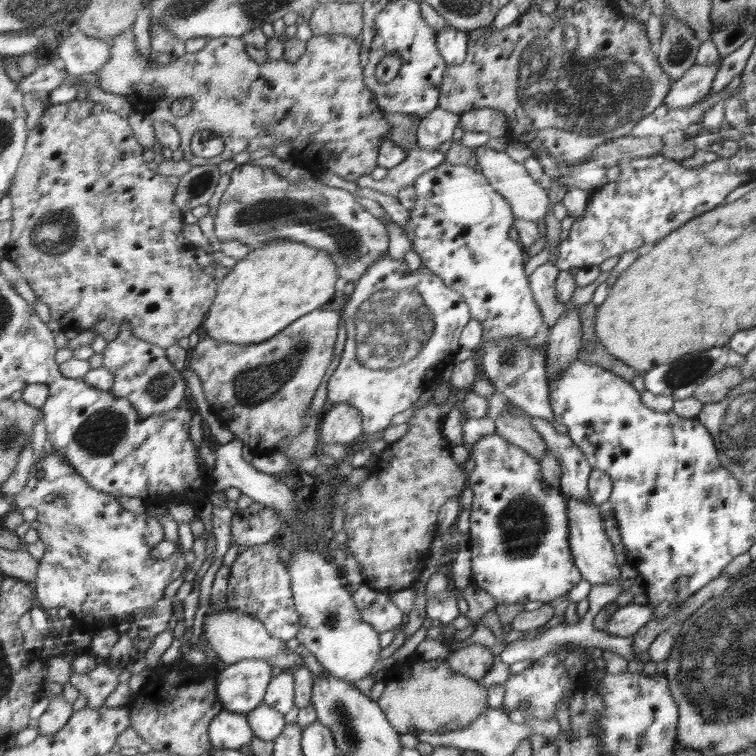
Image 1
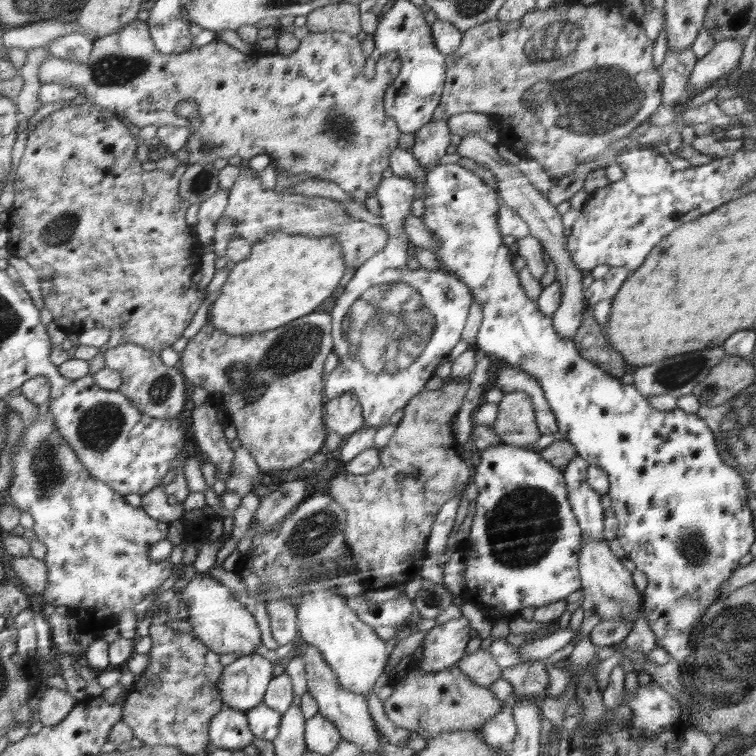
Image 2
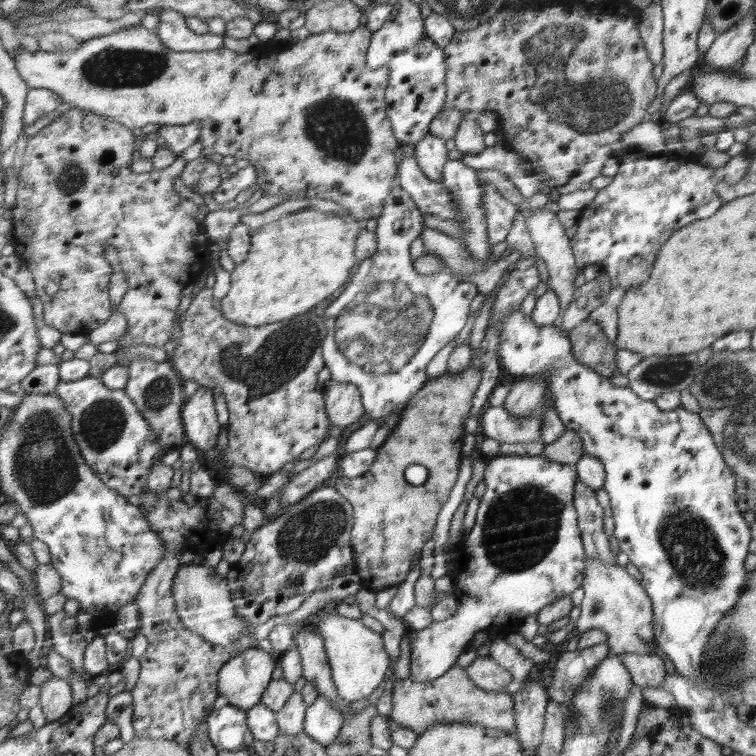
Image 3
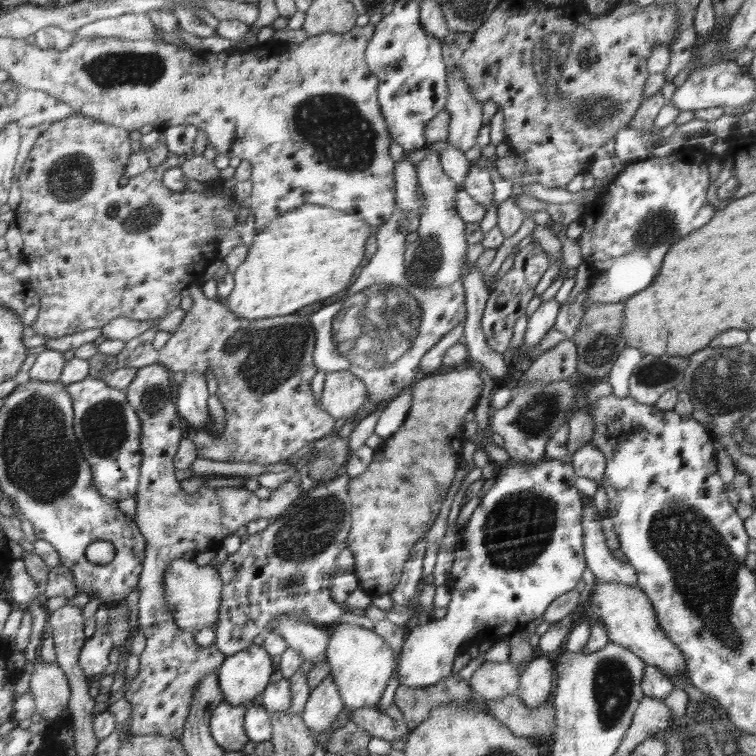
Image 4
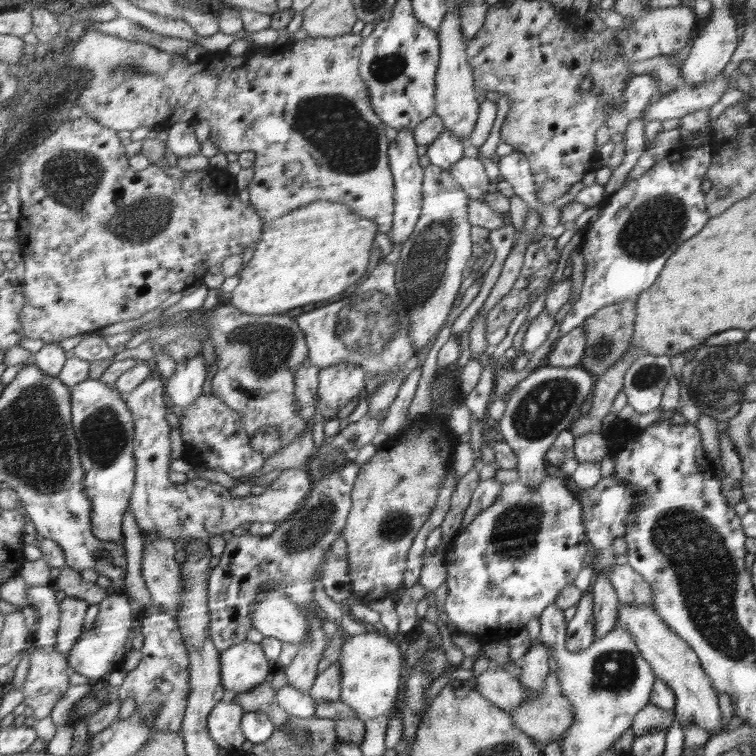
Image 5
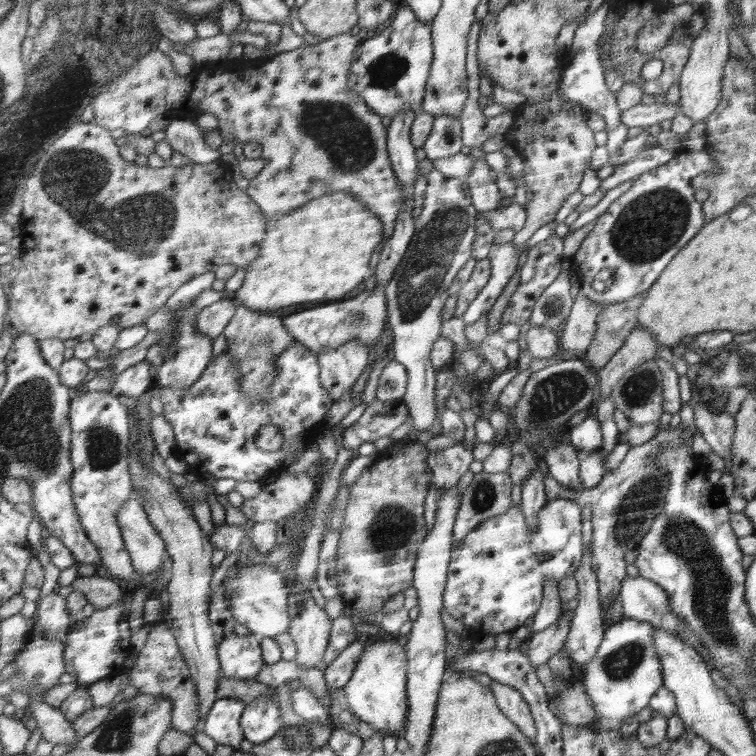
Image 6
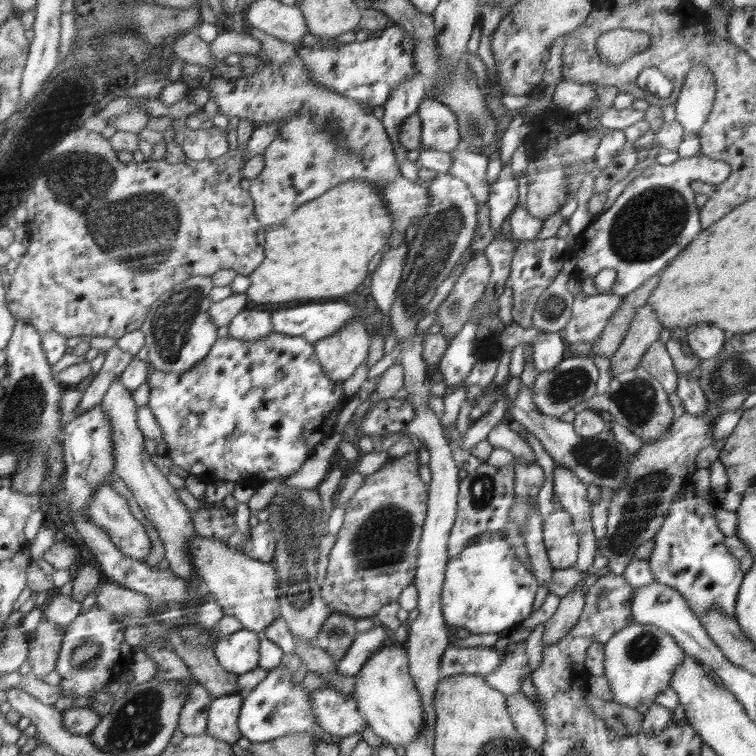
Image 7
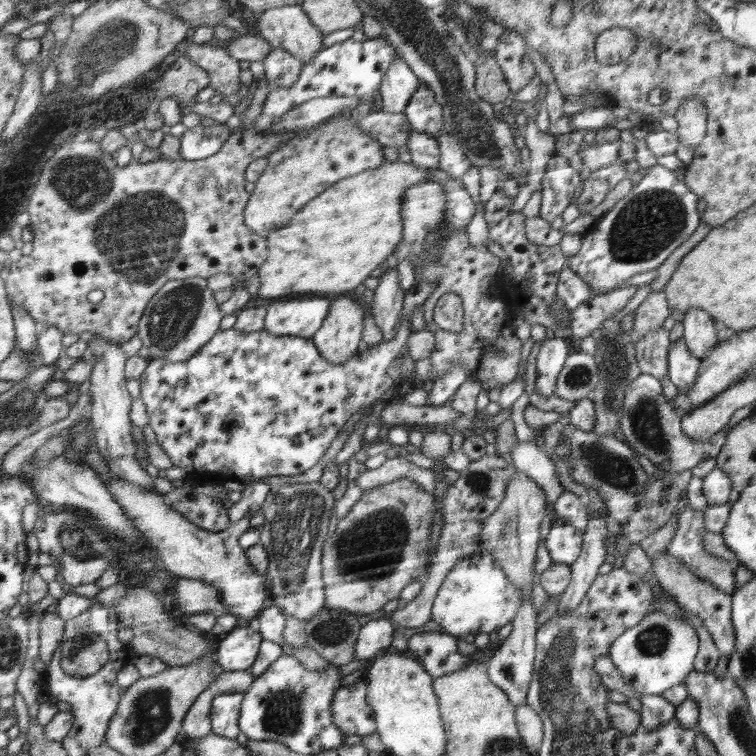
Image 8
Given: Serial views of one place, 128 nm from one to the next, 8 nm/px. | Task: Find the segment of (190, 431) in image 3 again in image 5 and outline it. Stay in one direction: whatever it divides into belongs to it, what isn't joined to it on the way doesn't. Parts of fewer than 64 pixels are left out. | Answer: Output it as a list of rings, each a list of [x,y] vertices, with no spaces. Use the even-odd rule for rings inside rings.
[[[202,355],[192,356],[188,362],[179,364],[177,371],[167,382],[170,401],[183,407],[194,405],[202,396],[204,376],[206,366]]]

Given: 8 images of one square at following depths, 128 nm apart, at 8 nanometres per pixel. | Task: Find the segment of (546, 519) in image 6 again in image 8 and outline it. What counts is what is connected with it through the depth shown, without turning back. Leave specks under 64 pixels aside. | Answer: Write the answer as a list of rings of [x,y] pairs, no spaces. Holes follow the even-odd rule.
[[[554,516],[546,548],[552,562],[571,565],[583,550],[583,533],[567,520]],[[476,550],[469,558],[455,564],[446,575],[434,599],[431,620],[438,622],[445,633],[455,637],[490,634],[510,624],[524,603],[519,586],[511,582],[507,572],[495,561],[494,554],[491,551]]]

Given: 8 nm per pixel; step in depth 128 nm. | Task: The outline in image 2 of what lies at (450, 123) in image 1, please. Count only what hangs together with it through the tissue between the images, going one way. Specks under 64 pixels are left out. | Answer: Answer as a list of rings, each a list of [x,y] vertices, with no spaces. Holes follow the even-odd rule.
[[[434,118],[415,133],[415,143],[411,151],[417,162],[430,172],[439,160],[446,154],[452,136],[447,125],[447,119],[435,120]]]

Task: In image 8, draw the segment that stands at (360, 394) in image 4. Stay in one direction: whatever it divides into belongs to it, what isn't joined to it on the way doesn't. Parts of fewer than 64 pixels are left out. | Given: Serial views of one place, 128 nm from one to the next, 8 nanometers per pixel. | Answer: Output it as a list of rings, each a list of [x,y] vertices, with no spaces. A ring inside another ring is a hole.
[[[344,296],[331,302],[324,324],[312,336],[312,342],[328,362],[344,364],[360,352],[358,344],[364,332],[364,314],[360,306]]]

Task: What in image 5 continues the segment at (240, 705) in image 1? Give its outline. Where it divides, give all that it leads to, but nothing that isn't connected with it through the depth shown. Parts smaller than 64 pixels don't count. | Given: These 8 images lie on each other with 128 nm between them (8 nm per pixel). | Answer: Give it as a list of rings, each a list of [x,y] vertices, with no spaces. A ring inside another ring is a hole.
[[[247,640],[223,650],[221,659],[222,683],[227,696],[248,692],[248,690],[253,689],[253,686],[260,684],[264,680],[269,680],[275,669],[274,664],[266,658],[260,643]]]

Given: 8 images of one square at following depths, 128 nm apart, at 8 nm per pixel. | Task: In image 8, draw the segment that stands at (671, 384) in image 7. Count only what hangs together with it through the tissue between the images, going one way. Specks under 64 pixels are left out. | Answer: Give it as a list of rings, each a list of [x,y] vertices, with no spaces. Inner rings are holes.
[[[663,327],[650,330],[640,338],[640,342],[635,344],[635,358],[638,360],[638,366],[642,369],[643,374],[650,374],[658,379],[668,376],[668,349],[670,344],[669,331]]]

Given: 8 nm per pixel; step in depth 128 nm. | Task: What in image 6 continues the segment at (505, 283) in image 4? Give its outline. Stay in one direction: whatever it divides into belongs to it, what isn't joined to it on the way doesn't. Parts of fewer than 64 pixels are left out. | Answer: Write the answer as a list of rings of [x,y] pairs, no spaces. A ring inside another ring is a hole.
[[[551,236],[544,241],[539,242],[532,249],[528,249],[521,260],[522,267],[520,268],[519,283],[516,286],[516,291],[512,294],[512,298],[508,302],[508,306],[502,314],[500,328],[505,324],[512,323],[519,327],[526,324],[533,308],[538,300],[539,296],[544,293],[544,290],[555,281],[555,278],[559,275],[561,268],[564,266],[566,257],[562,254],[563,238],[559,236]]]

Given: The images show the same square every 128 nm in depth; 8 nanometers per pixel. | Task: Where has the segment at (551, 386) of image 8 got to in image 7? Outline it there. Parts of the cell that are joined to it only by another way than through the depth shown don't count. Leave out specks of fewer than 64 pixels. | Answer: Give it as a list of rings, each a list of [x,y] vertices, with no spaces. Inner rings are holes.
[[[542,332],[532,342],[532,360],[537,372],[550,371],[559,366],[564,356],[564,342],[556,332]]]

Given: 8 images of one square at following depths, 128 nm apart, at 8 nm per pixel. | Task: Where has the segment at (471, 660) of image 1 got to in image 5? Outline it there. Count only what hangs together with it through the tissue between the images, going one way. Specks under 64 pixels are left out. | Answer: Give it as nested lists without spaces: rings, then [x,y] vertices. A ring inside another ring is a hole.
[[[492,663],[486,671],[476,677],[475,681],[476,690],[484,695],[484,698],[509,714],[521,706],[526,698],[519,679],[511,673]]]

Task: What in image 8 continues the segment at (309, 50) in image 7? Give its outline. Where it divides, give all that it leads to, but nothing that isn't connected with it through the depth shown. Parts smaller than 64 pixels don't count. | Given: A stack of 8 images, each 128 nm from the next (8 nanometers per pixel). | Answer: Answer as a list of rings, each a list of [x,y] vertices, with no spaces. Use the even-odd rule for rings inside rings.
[[[384,36],[366,39],[364,42],[354,41],[351,38],[343,42],[338,41],[321,50],[304,64],[298,80],[292,86],[269,89],[264,108],[253,127],[259,132],[266,130],[273,120],[277,120],[297,105],[312,100],[312,98],[324,98],[332,95],[358,96],[358,98],[371,96],[373,90],[380,90],[382,77],[384,73],[388,73],[396,57],[400,57],[398,49],[392,45],[390,39]]]

